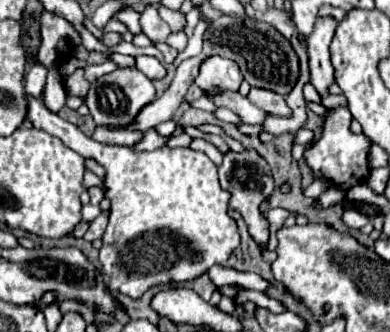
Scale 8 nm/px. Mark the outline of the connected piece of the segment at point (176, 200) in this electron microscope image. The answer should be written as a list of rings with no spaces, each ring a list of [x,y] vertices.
[[[28,96],[28,120],[34,124],[34,128],[40,128],[60,138],[80,156],[96,160],[106,170],[104,186],[106,186],[106,198],[110,200],[110,220],[102,236],[100,264],[104,274],[108,276],[110,290],[122,292],[130,298],[140,298],[152,286],[196,280],[202,274],[206,274],[212,266],[226,264],[230,254],[240,246],[236,220],[228,216],[230,194],[220,186],[220,180],[216,178],[218,168],[204,152],[192,148],[168,148],[168,146],[152,152],[138,152],[128,146],[98,144],[92,138],[84,136],[82,130],[76,128],[74,124],[62,120],[58,114],[52,114],[42,104],[42,100],[32,96]]]

